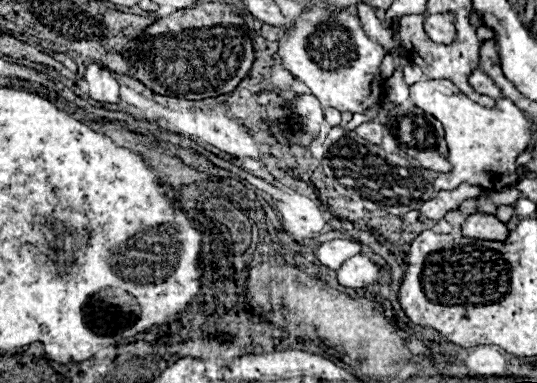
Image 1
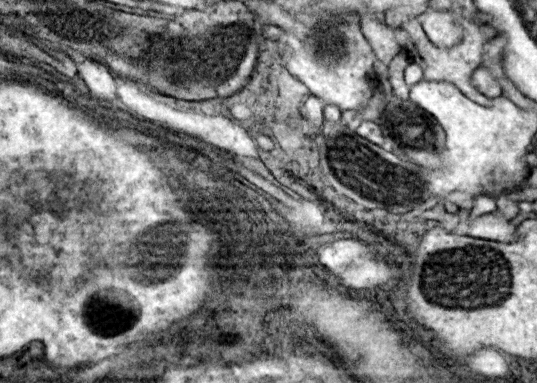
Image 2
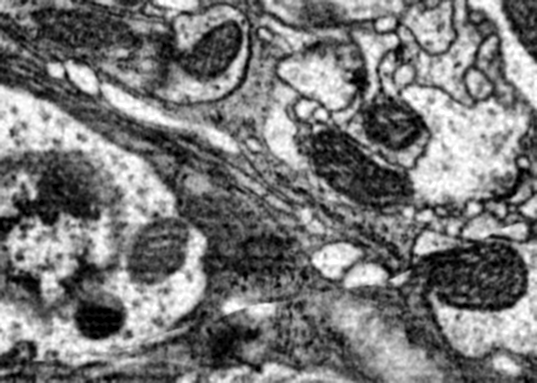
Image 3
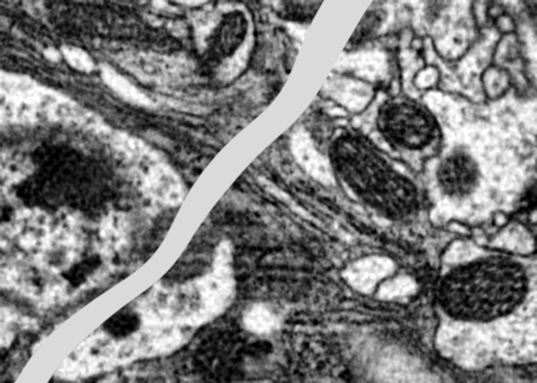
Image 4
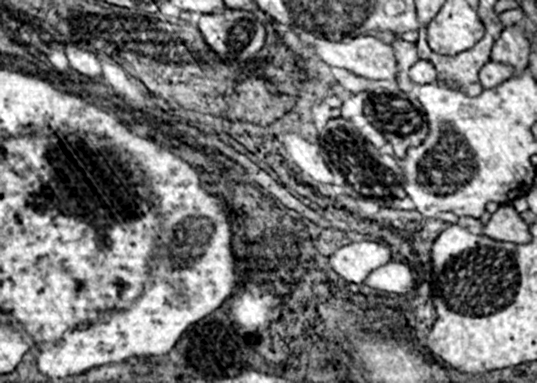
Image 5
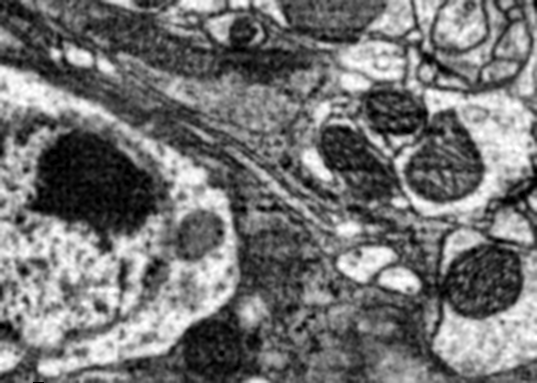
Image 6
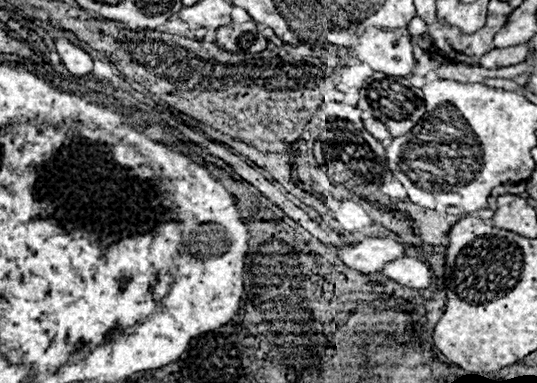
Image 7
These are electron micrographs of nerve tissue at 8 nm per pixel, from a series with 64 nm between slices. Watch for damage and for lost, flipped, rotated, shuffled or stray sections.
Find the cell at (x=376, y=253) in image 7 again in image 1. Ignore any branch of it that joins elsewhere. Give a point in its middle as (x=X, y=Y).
(x=332, y=254)

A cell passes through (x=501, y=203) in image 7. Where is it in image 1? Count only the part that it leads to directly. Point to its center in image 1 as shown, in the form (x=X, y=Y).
(x=477, y=226)

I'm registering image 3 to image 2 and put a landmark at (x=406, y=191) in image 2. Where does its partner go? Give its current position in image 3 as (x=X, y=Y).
(x=395, y=193)

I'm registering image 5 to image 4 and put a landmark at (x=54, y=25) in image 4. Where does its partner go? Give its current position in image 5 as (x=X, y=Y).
(x=65, y=35)

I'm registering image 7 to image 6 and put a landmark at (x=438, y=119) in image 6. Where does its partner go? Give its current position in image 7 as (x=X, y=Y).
(x=437, y=108)

